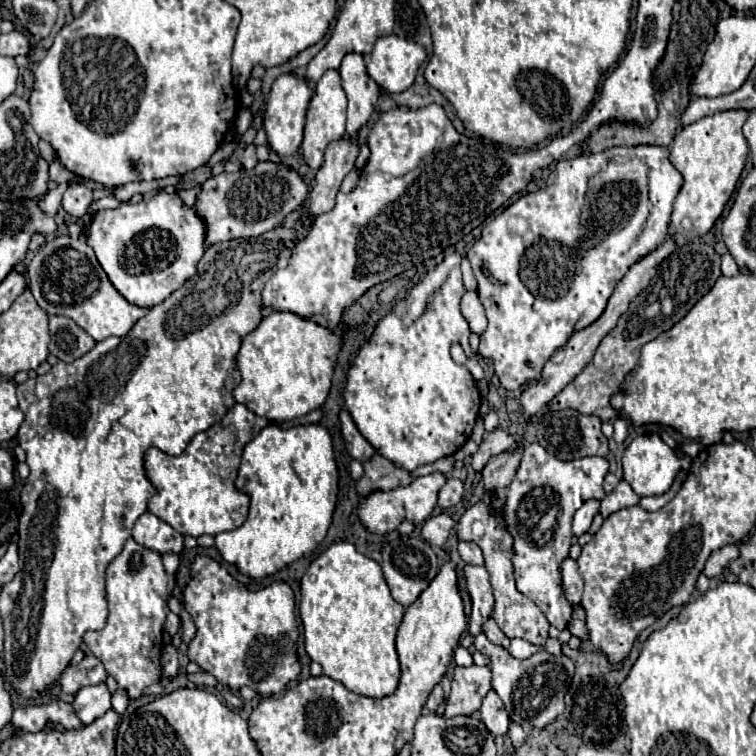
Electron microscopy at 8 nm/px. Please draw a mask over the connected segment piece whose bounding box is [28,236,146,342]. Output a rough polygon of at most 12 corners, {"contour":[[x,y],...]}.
{"contour":[[84,236],[48,240],[28,266],[44,312],[98,342],[146,314],[110,284]]}

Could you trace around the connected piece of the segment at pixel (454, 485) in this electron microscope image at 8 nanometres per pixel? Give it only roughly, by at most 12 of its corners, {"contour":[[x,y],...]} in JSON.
{"contour":[[446,480],[438,492],[438,506],[450,508],[462,500],[464,484]]}

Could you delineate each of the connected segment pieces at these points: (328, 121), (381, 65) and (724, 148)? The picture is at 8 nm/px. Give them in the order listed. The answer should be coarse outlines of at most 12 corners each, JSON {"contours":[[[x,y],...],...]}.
{"contours":[[[328,70],[310,100],[302,154],[310,168],[346,130],[346,94]],[[390,34],[374,44],[368,74],[386,92],[412,86],[424,46]],[[742,108],[682,126],[672,232],[702,236],[748,158]]]}

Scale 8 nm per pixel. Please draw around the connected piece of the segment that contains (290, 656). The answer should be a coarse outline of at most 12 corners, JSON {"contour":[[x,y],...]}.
{"contour":[[196,556],[194,662],[272,696],[300,676],[294,592]]}

